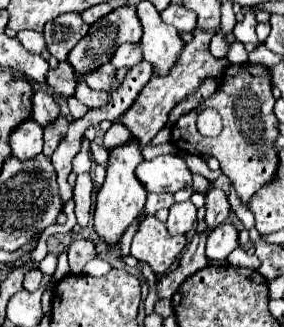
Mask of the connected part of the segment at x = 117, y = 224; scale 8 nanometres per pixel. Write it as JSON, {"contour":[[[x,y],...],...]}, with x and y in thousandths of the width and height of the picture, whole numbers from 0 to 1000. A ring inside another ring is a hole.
{"contour":[[[472,431],[472,443],[430,443],[430,456],[408,456],[401,468],[387,468],[373,554],[338,596],[338,645],[331,645],[331,706],[380,749],[380,761],[423,737],[444,694],[507,639],[507,615],[521,590],[500,578],[493,554],[472,541],[472,517],[486,511],[486,498],[500,498],[500,474],[486,468],[486,431]]]}

